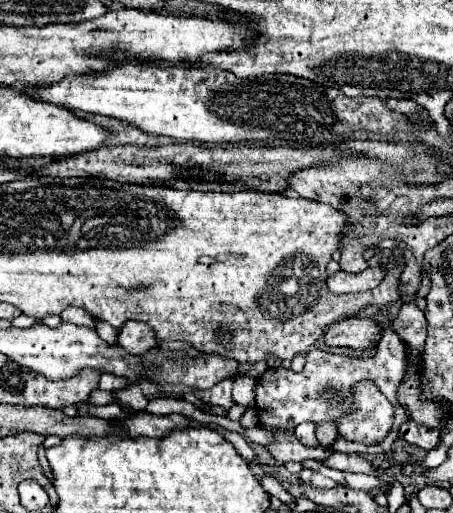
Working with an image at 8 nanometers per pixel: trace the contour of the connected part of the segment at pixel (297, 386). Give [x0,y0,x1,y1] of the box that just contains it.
[256,328,408,454]

